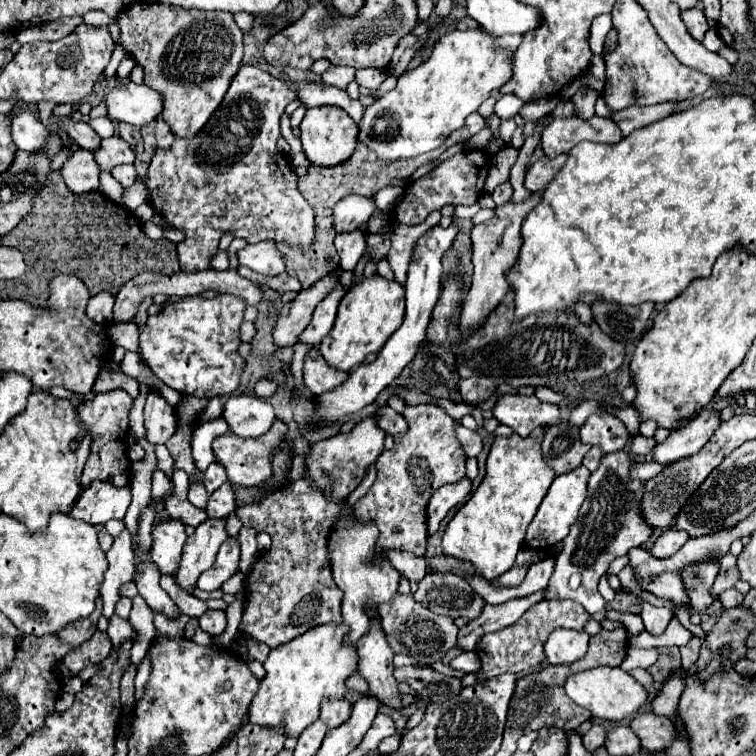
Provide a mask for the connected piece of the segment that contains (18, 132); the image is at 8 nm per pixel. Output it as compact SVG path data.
M20 109L14 111L10 117L12 117L12 139L18 149L36 151L40 149L40 145L44 145L48 131L44 129L36 115Z

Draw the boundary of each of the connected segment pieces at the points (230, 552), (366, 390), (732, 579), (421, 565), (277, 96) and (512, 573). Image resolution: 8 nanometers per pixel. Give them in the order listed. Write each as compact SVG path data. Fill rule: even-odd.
M238 541L225 542L223 545L220 545L214 565L200 575L198 587L204 589L204 591L220 589L220 585L224 581L228 581L238 571L238 559L240 559Z
M436 225L414 243L408 277L406 277L406 315L404 315L402 327L384 343L378 357L374 359L374 363L360 365L358 369L354 369L350 373L346 385L342 385L340 389L334 389L332 393L318 397L318 411L316 411L318 425L330 425L330 423L338 421L342 415L354 413L354 411L362 409L364 405L372 403L378 397L378 393L384 387L388 387L402 373L402 369L414 359L414 353L416 353L420 341L424 341L424 333L426 333L426 325L428 325L432 307L440 297L442 255L450 249L456 233L458 233L456 225L452 225L450 229L442 229L440 225Z
M730 569L730 571L718 573L718 577L716 577L716 581L714 581L712 589L710 589L710 591L712 591L712 595L720 595L722 591L726 591L726 589L734 587L738 579L740 579L740 575L738 575L738 569Z
M386 551L392 565L408 579L408 581L420 581L426 575L426 559L416 557L414 553L402 553L402 551Z
M242 65L232 79L232 85L224 97L224 105L220 105L212 121L208 121L208 125L200 131L200 137L194 137L192 141L176 139L170 149L156 149L146 175L150 205L176 229L186 233L186 241L178 243L182 271L198 273L210 269L210 259L216 255L218 241L224 231L232 231L234 237L244 237L248 243L272 239L278 243L294 245L298 249L310 249L314 243L316 213L296 189L296 173L290 169L284 155L276 149L276 141L280 137L280 117L284 107L296 99L296 91L292 91L286 81L272 77L260 67ZM216 135L226 137L228 141L236 143L236 147L206 147L206 143Z
M514 565L508 573L504 573L504 575L496 577L494 581L488 581L488 583L490 583L490 585L494 585L494 587L518 587L518 585L524 581L526 569L528 569L526 565L522 565L522 567Z

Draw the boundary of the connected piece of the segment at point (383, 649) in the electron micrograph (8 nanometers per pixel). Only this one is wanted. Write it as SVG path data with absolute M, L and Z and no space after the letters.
M376 617L376 625L358 641L358 673L368 681L370 691L380 699L382 705L402 711L402 699L398 691L398 681L394 679L392 649L384 641L384 631Z

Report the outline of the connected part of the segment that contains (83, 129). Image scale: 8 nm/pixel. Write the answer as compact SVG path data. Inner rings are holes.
M66 119L62 123L60 131L68 133L74 139L76 145L80 145L82 149L88 149L88 151L96 151L100 147L100 141L102 141L102 137L88 123L84 123L84 121L74 123L72 119Z

